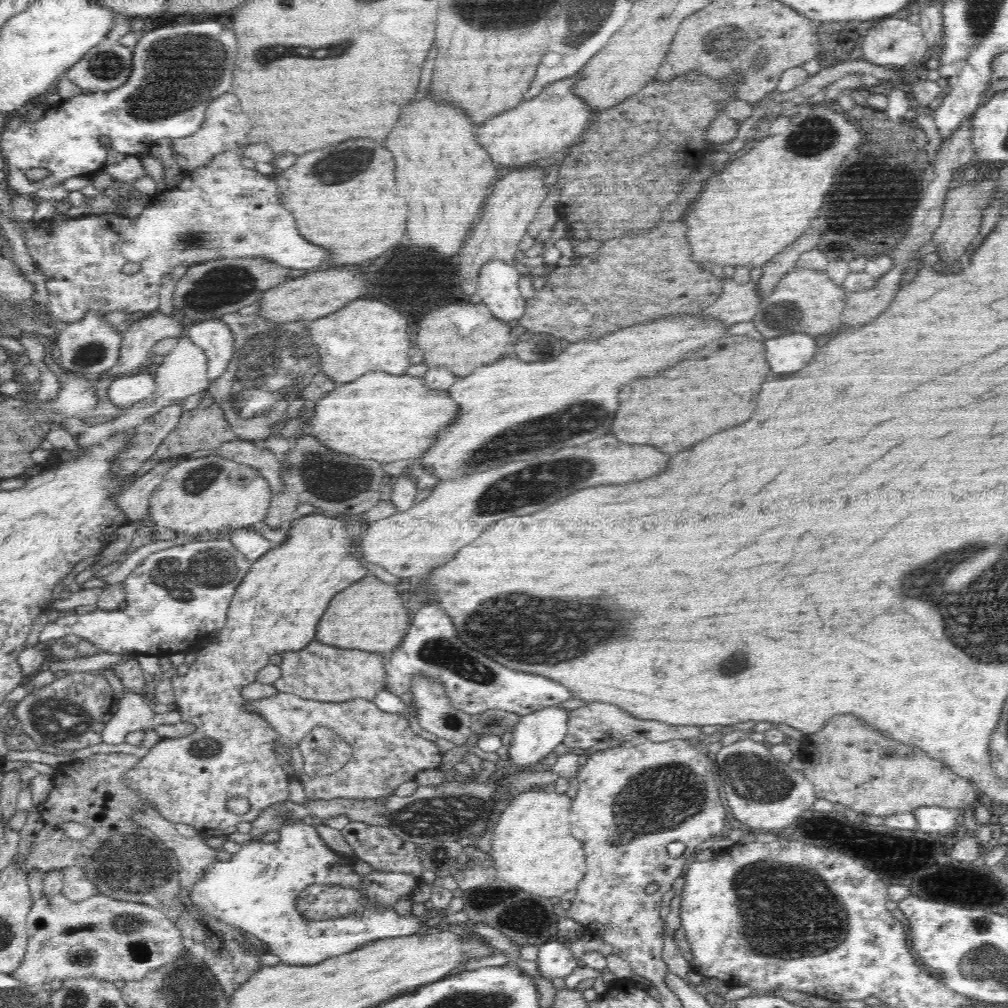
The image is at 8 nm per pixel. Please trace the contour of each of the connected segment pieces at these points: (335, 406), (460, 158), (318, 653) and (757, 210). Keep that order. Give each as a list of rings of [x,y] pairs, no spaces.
[[[370,371],[352,382],[339,384],[316,401],[309,434],[334,452],[390,463],[424,454],[434,444],[436,432],[448,426],[456,414],[458,408],[452,398],[424,388],[422,378]]]
[[[426,98],[426,100],[420,100],[420,102],[410,102],[410,104],[402,110],[402,116],[400,116],[400,120],[396,122],[394,128],[396,128],[396,130],[392,130],[392,132],[388,134],[386,146],[388,146],[388,150],[394,154],[394,162],[396,162],[396,190],[398,190],[400,196],[404,196],[404,198],[408,200],[408,210],[410,210],[410,214],[408,214],[408,238],[410,238],[410,242],[412,242],[414,246],[418,246],[418,248],[434,248],[434,250],[436,250],[438,254],[442,254],[442,256],[454,256],[465,242],[464,236],[471,231],[472,223],[478,218],[478,212],[480,212],[480,208],[482,208],[482,202],[486,200],[486,196],[488,196],[488,192],[490,192],[490,184],[501,176],[503,170],[499,168],[495,162],[490,160],[490,156],[488,156],[489,152],[484,152],[484,148],[480,148],[480,146],[476,144],[474,130],[478,128],[478,124],[472,124],[472,122],[468,120],[468,116],[466,116],[462,110],[452,108],[452,106],[448,106],[448,104],[446,104],[446,106],[444,106],[444,104],[436,104],[432,98]]]
[[[316,640],[306,648],[296,652],[282,652],[282,671],[280,678],[272,685],[280,693],[295,694],[304,699],[320,702],[342,702],[348,699],[364,698],[374,701],[375,696],[384,689],[383,653],[373,653],[358,649],[343,649]]]
[[[818,103],[810,107],[806,118],[800,114],[791,116],[791,123],[783,132],[761,135],[747,148],[744,155],[735,155],[722,170],[712,174],[703,183],[702,191],[693,197],[682,220],[688,225],[686,239],[690,245],[691,258],[699,266],[710,266],[714,270],[734,264],[748,269],[763,268],[772,256],[776,256],[776,252],[782,252],[800,234],[804,234],[804,230],[816,218],[816,212],[824,204],[824,196],[834,184],[836,168],[862,140],[860,132],[850,121],[851,117],[835,105]]]

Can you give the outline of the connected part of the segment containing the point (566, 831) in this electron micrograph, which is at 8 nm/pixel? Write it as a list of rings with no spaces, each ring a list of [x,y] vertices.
[[[543,788],[526,789],[514,797],[510,806],[500,814],[500,820],[493,828],[490,853],[497,870],[497,879],[506,880],[506,883],[510,882],[512,887],[518,886],[523,892],[540,894],[546,898],[562,896],[566,890],[576,888],[576,884],[582,880],[588,866],[586,866],[586,858],[582,852],[582,848],[584,848],[582,842],[570,834],[568,812],[570,812],[572,804],[573,798],[568,797],[565,793],[546,792]]]

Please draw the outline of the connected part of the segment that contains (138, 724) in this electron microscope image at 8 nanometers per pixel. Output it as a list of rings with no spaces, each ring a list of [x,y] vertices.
[[[124,687],[124,697],[120,698],[117,711],[104,725],[103,742],[119,745],[125,742],[129,732],[156,728],[160,724],[175,724],[181,721],[181,714],[175,711],[154,712],[154,706],[143,699],[141,693],[132,692]]]

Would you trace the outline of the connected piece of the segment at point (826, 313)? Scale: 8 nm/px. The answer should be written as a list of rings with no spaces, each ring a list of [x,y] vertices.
[[[792,269],[780,279],[780,283],[764,299],[764,305],[752,318],[761,338],[778,338],[788,333],[802,333],[810,336],[835,333],[832,328],[838,328],[841,323],[841,312],[845,305],[847,292],[832,283],[824,271],[810,269]]]

